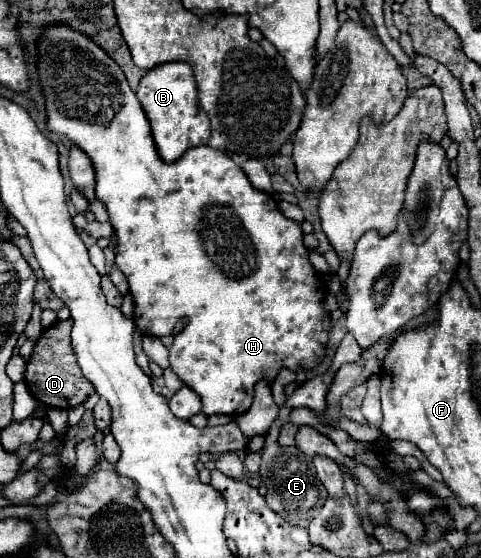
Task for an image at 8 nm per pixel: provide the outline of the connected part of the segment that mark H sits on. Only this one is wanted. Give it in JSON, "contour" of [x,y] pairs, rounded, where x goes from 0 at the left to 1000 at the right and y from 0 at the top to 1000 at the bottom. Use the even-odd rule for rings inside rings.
{"contour":[[[143,47],[94,50],[94,61],[85,65],[85,75],[81,75],[81,143],[89,154],[89,168],[98,176],[98,204],[102,204],[98,229],[106,237],[135,240],[148,254],[156,254],[168,269],[177,269],[177,276],[193,287],[198,312],[202,312],[202,358],[218,362],[218,369],[227,376],[227,398],[239,412],[239,430],[243,430],[239,473],[260,491],[260,498],[268,505],[268,523],[281,538],[277,577],[281,577],[285,591],[297,602],[339,606],[339,602],[364,599],[360,588],[376,570],[393,573],[393,581],[372,599],[360,602],[360,620],[351,624],[356,663],[372,674],[372,681],[380,688],[389,688],[397,699],[410,703],[410,710],[418,713],[418,724],[422,724],[418,738],[426,746],[505,742],[522,731],[534,685],[551,681],[555,688],[568,688],[568,681],[584,659],[601,659],[609,667],[630,659],[638,667],[638,663],[651,663],[659,652],[667,652],[680,634],[680,613],[684,613],[684,591],[688,591],[688,566],[676,556],[680,513],[672,509],[672,498],[663,498],[663,491],[655,487],[655,480],[642,470],[638,444],[630,437],[630,416],[626,416],[622,401],[613,394],[593,391],[580,380],[572,355],[559,351],[555,344],[526,337],[518,319],[509,315],[509,308],[480,283],[472,283],[459,269],[443,269],[435,262],[410,262],[410,265],[389,269],[385,280],[376,283],[376,290],[360,290],[360,294],[339,290],[322,269],[306,208],[297,204],[297,194],[293,194],[281,165],[268,158],[256,125],[247,125],[247,118],[235,111],[235,104],[222,104],[218,90],[206,90],[206,82],[198,82],[189,72],[181,72],[181,65],[148,54]]]}

